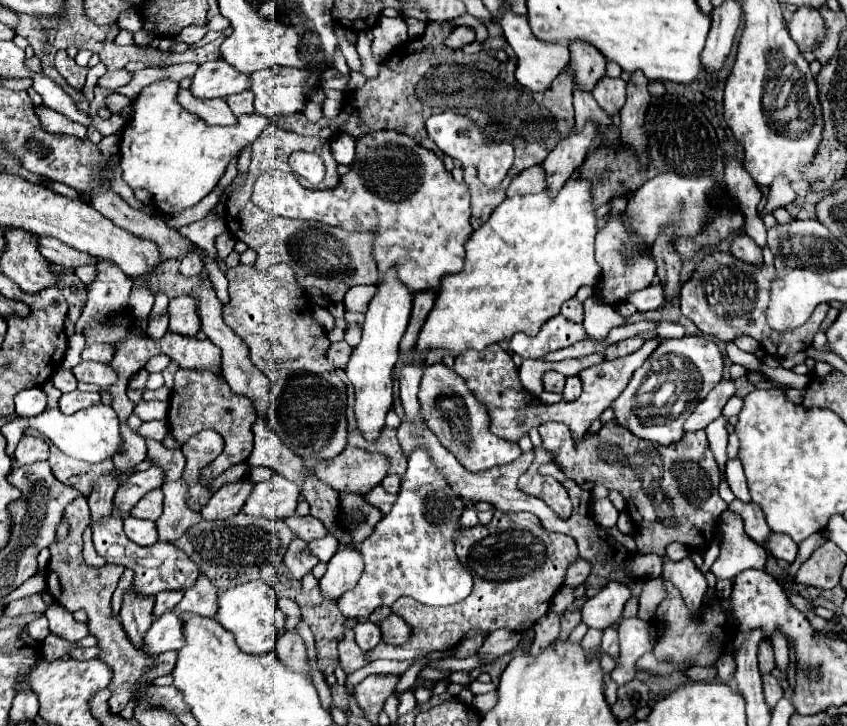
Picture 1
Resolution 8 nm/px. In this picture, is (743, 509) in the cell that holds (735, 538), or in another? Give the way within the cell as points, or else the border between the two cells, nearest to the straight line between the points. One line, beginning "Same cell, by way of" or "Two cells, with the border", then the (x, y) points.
Two cells, with the border (729, 509), (730, 512), (737, 514), (742, 519), (744, 532), (757, 545), (766, 549)

